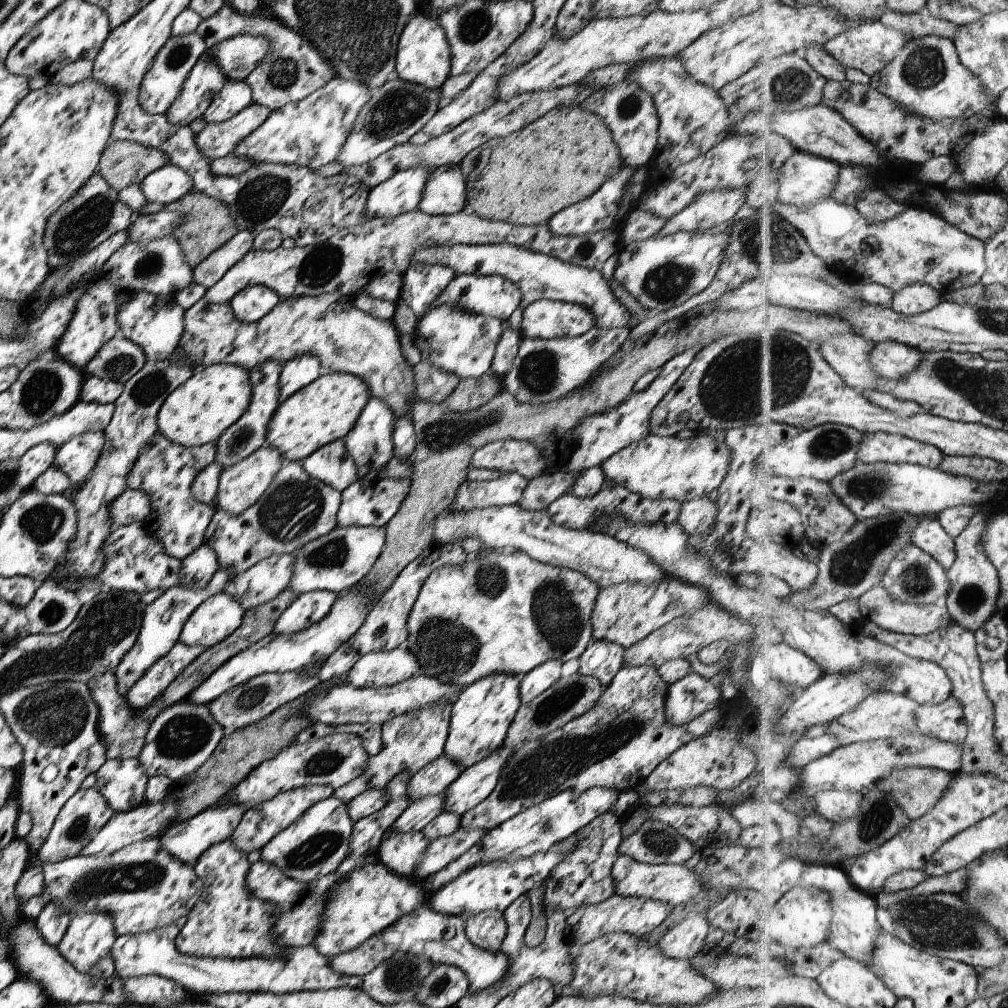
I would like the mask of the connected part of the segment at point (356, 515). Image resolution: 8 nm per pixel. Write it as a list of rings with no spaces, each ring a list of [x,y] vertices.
[[[378,477],[353,481],[345,490],[340,492],[340,503],[336,512],[336,526],[348,527],[376,526],[383,527],[384,524],[399,510],[401,501],[405,498],[407,488],[410,486],[409,477],[398,479],[389,477]]]

